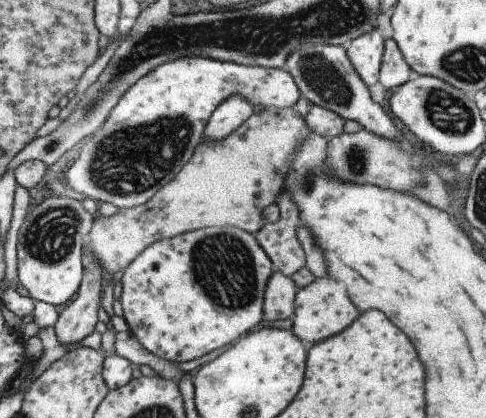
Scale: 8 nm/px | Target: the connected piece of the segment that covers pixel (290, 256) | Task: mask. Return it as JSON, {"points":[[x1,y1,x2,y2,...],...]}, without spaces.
{"points":[[286,189,275,200,279,220,262,226,256,232,255,242,271,263,271,270,290,277,305,266,304,252,298,243,294,228,299,221,299,209]]}

